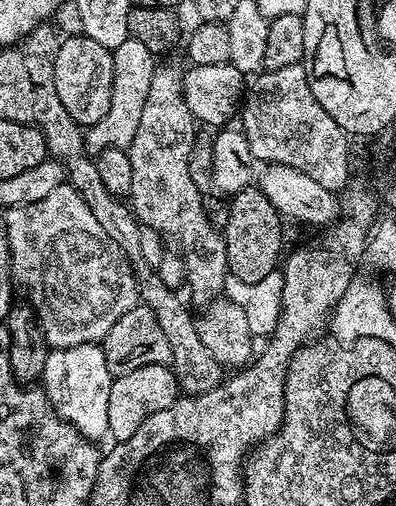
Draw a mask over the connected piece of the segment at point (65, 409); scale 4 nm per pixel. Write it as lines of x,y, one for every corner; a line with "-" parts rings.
102,344
78,345
48,352
41,388
60,419
69,422
88,441
99,443
109,434
109,387
112,380

